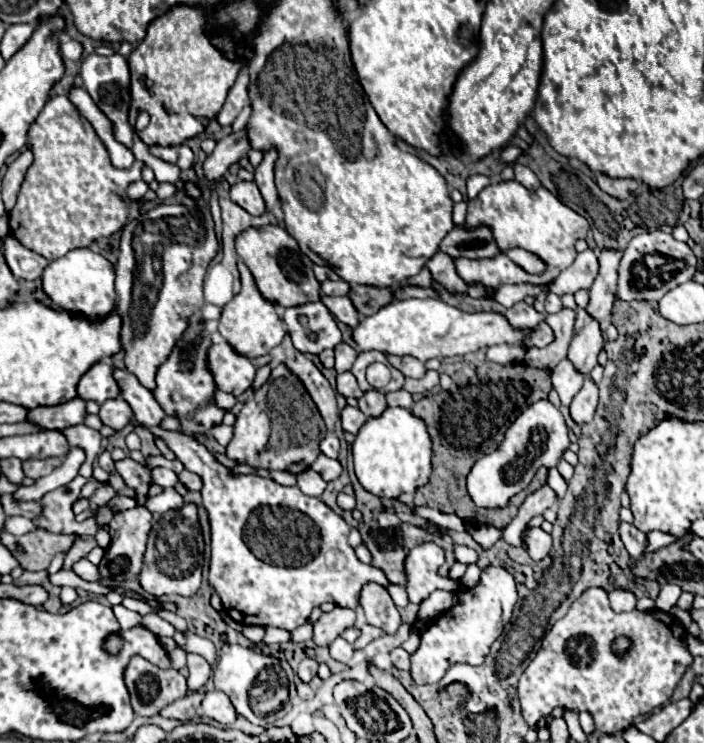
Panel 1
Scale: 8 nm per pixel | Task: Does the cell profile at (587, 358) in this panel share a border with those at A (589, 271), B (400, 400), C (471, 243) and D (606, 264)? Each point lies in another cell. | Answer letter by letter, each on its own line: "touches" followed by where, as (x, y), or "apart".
A: touches (580, 290)
B: apart
C: apart
D: touches (587, 311)

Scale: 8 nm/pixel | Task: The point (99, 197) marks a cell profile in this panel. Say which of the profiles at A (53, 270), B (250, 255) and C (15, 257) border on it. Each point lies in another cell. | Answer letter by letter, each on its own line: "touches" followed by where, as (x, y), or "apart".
A: touches (70, 250)
B: apart
C: touches (28, 248)

